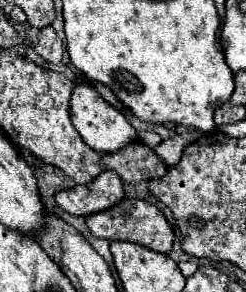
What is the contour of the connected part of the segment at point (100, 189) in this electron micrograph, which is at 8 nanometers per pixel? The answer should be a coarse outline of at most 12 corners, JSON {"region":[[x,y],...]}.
{"region":[[115,171],[55,193],[71,215],[103,211],[123,199]]}

